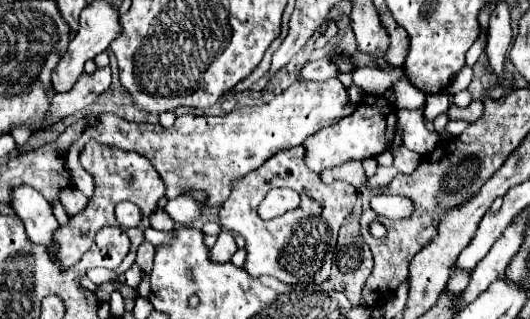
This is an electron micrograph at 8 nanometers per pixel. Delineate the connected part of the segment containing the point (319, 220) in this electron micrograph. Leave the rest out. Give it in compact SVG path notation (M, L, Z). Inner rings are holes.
M295 147L273 155L265 165L241 179L241 183L233 187L229 199L221 207L219 223L227 231L235 231L245 239L247 261L243 269L251 277L271 275L287 285L321 285L329 279L337 231L345 217L351 213L357 195L359 193L351 183L335 181L333 185L323 185L319 175L305 167L303 147ZM273 187L295 189L301 197L301 205L295 211L289 211L277 219L261 221L261 217L257 215L257 207Z

